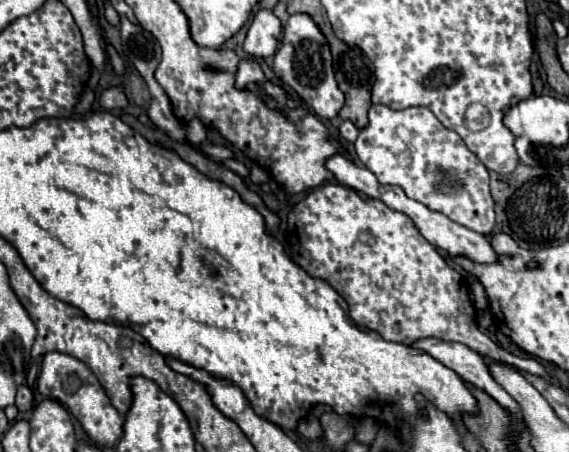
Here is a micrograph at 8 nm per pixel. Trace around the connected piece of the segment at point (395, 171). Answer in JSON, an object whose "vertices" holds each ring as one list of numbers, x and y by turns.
{"vertices":[[372,105,368,111,368,127,360,131,358,139,354,141,356,155,370,169,382,185,398,185,406,191,406,195,432,211,440,211,452,221,482,233,490,235,494,229,494,201,490,195,490,177,488,169,480,163,480,159,466,147,466,143,458,137,458,133,446,129,428,107,408,107,394,111,386,105]]}

